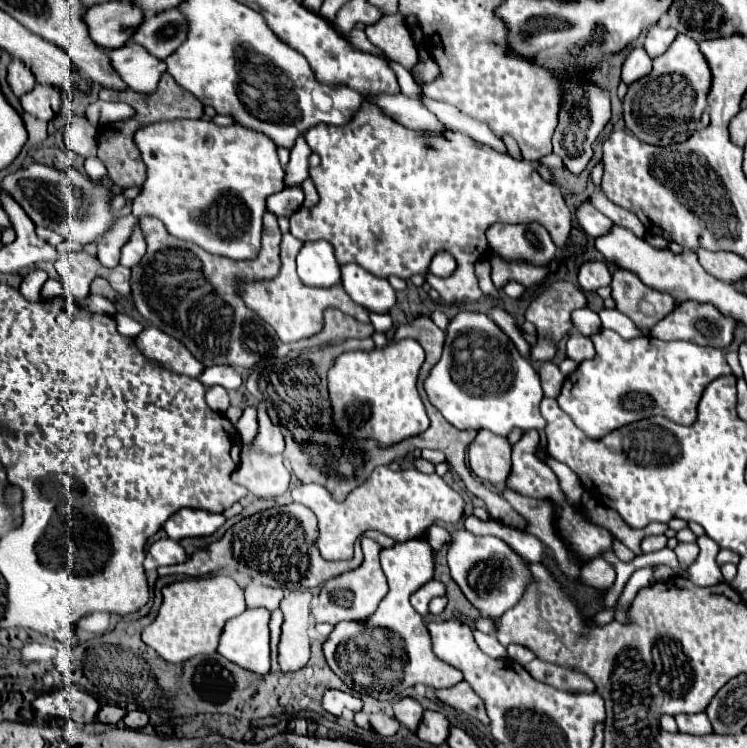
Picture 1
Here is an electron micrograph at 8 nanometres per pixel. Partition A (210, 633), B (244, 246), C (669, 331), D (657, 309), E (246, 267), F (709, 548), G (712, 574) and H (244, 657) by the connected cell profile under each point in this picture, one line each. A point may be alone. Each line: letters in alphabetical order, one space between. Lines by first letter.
A
B
C
D
E
F G
H

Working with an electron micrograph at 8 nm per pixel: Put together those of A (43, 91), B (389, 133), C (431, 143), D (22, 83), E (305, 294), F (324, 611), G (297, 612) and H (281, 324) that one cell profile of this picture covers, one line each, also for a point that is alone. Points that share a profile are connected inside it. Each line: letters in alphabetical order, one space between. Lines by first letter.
A
B C
D
E H
F
G

